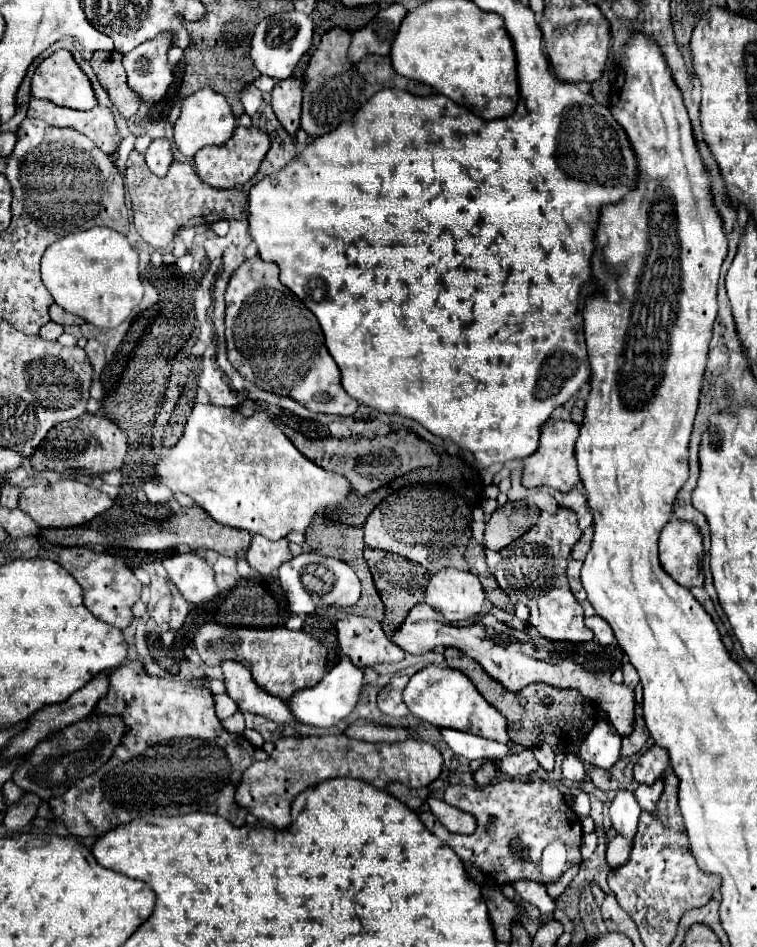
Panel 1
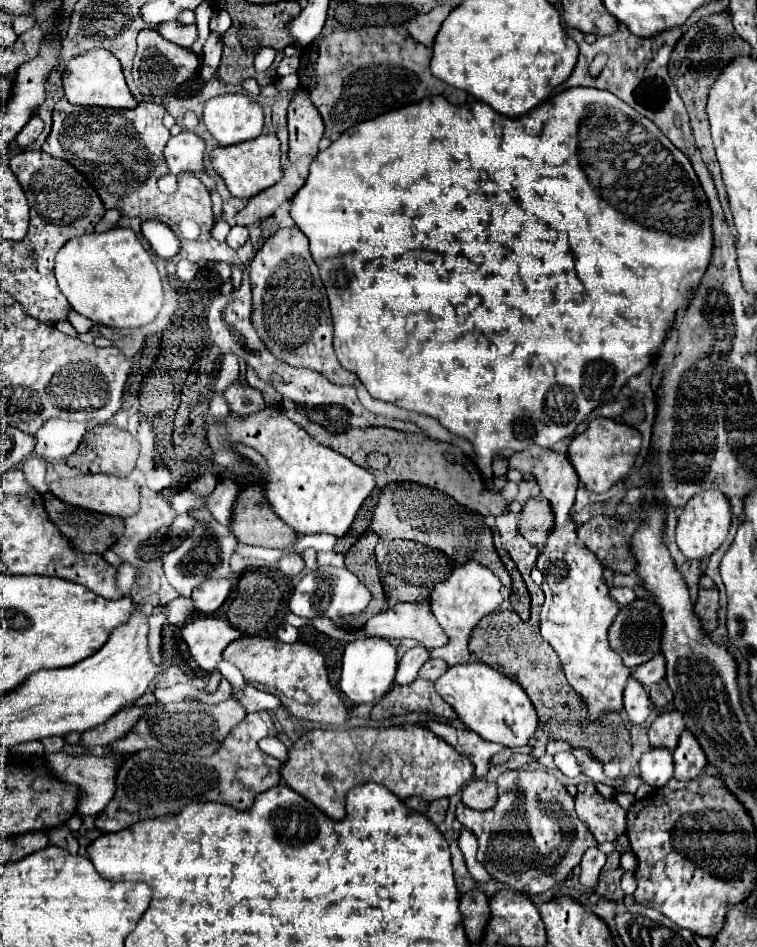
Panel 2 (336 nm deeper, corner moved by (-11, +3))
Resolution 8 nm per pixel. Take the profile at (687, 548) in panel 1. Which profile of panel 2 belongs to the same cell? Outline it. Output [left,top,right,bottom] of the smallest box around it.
[676,491,732,561]

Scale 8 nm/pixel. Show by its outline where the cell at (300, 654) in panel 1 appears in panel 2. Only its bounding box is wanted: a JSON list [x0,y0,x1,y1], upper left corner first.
[222,637,348,725]

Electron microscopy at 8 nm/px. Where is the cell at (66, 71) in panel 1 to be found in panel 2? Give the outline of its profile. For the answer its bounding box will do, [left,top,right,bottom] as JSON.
[62,49,136,109]

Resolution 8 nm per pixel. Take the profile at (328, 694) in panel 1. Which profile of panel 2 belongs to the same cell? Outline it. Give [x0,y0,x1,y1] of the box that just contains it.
[340,637,396,703]

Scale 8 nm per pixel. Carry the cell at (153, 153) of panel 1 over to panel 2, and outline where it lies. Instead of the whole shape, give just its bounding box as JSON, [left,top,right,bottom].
[164,131,216,191]

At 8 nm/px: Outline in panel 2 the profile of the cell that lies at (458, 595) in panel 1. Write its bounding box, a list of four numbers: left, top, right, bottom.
[430,561,504,665]

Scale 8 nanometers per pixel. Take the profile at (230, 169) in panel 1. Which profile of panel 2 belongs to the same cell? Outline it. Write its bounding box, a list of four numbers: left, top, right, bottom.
[210,135,282,199]

